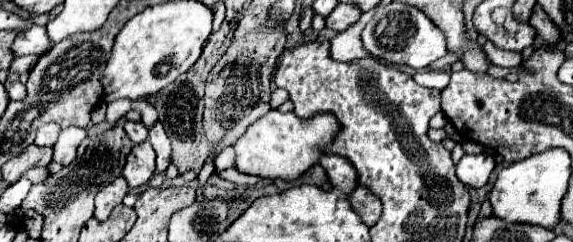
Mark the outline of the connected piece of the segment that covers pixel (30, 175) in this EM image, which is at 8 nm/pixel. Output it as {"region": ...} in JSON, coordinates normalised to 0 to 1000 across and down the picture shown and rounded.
{"region":[[[87,682],[84,690],[52,690],[38,731],[52,740],[59,764],[66,764],[66,756],[77,756],[84,740],[84,723],[87,723]]]}

